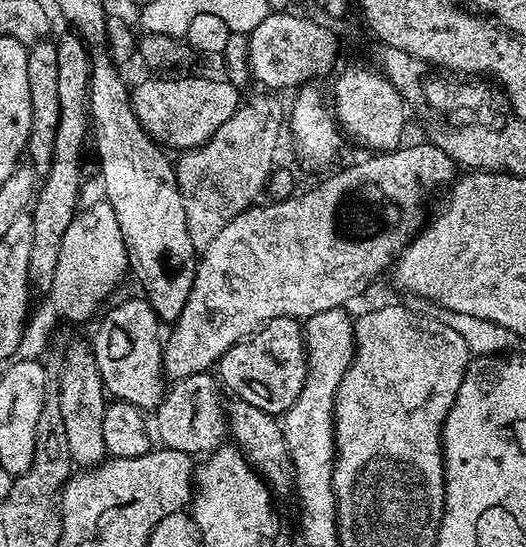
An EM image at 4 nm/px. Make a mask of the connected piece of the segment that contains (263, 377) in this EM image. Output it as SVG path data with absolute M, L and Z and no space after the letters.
M276 317L271 323L264 325L260 331L240 341L221 356L219 362L219 381L226 390L233 392L234 398L251 403L251 407L259 407L259 411L267 411L274 415L283 415L299 399L299 391L305 386L305 376L309 364L305 358L305 334L303 325L296 317Z

